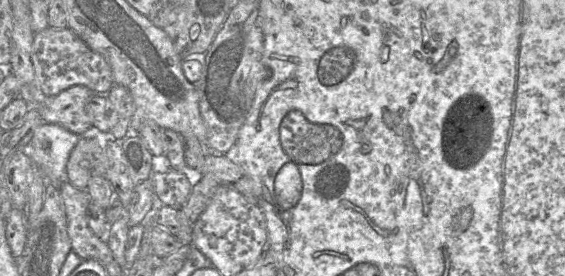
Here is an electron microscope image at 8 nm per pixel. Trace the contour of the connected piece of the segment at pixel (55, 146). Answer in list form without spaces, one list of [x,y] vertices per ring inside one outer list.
[[[42,123],[23,152],[32,159],[48,182],[59,185],[67,181],[68,158],[80,137],[60,125]]]

